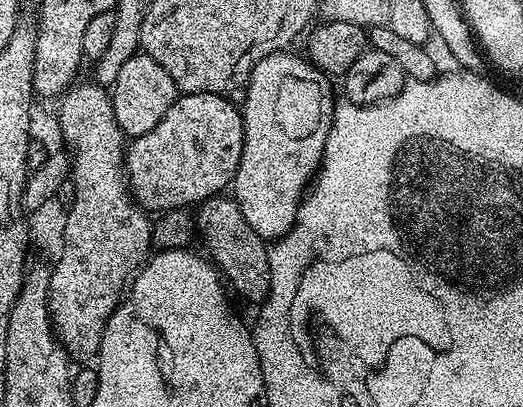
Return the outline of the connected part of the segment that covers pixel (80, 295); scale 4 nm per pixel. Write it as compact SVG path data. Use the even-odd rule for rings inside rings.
M78 80L65 90L57 109L61 133L71 148L71 180L75 183L75 199L68 206L65 242L62 253L55 258L49 276L49 313L53 316L53 330L70 355L82 353L92 358L101 348L105 324L116 311L117 304L127 292L127 286L137 270L145 264L153 245L153 225L146 210L137 204L125 172L127 138L113 114L110 90L96 80Z

